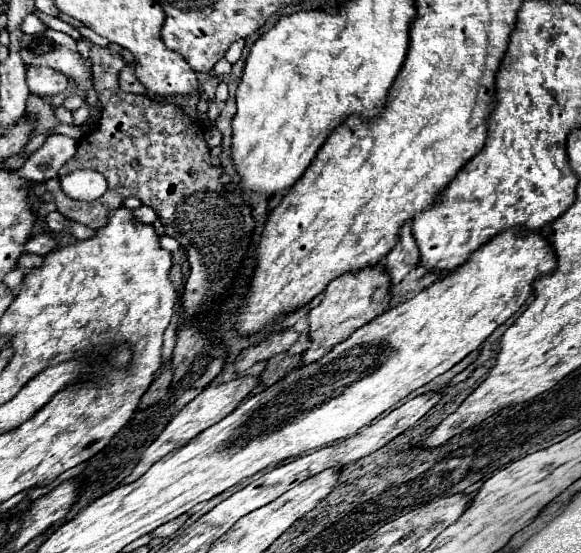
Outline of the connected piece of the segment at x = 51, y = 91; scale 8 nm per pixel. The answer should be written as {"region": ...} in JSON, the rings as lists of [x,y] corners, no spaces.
{"region":[[[28,66],[28,88],[32,94],[38,94],[42,98],[54,98],[68,88],[68,78],[54,70],[54,68],[40,68],[40,66]]]}

